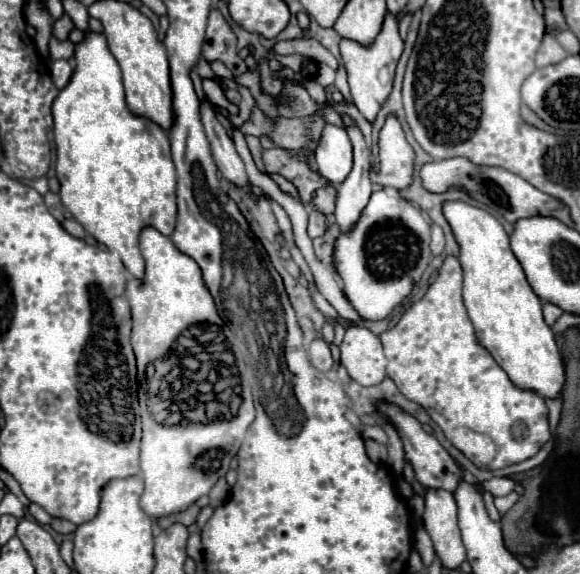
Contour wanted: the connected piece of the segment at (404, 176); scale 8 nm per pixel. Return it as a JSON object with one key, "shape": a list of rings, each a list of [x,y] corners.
{"shape":[[[389,113],[379,131],[379,173],[375,183],[393,189],[407,189],[413,183],[415,151],[405,139],[401,121]]]}

